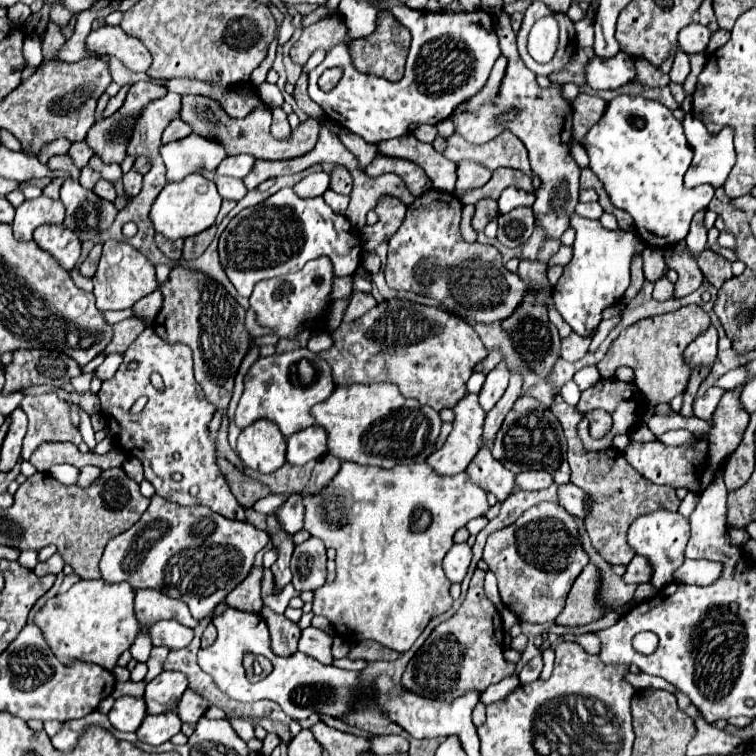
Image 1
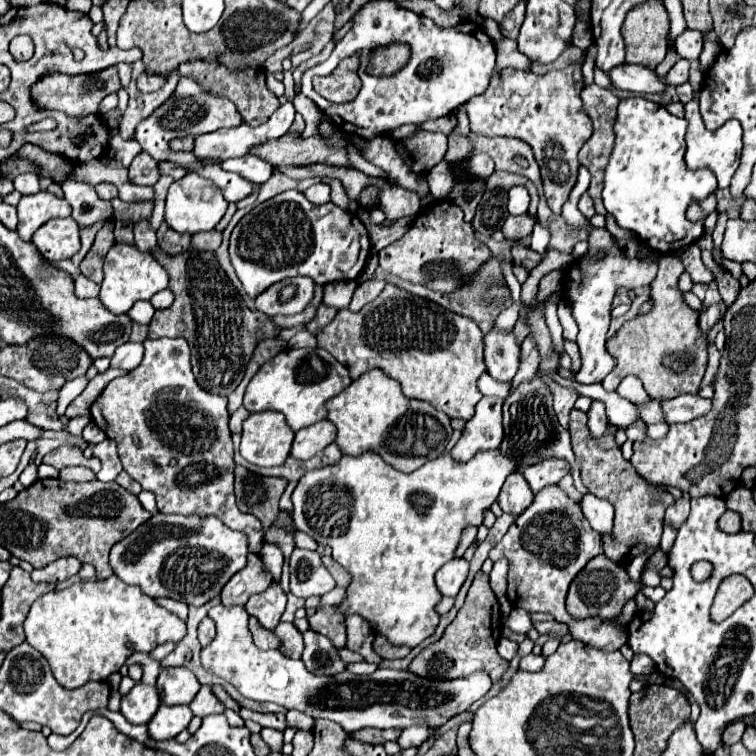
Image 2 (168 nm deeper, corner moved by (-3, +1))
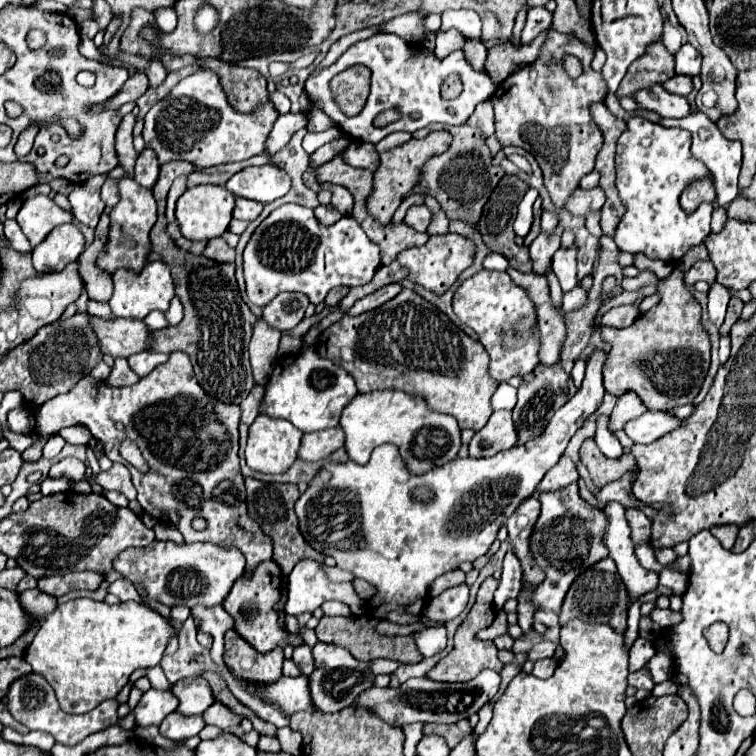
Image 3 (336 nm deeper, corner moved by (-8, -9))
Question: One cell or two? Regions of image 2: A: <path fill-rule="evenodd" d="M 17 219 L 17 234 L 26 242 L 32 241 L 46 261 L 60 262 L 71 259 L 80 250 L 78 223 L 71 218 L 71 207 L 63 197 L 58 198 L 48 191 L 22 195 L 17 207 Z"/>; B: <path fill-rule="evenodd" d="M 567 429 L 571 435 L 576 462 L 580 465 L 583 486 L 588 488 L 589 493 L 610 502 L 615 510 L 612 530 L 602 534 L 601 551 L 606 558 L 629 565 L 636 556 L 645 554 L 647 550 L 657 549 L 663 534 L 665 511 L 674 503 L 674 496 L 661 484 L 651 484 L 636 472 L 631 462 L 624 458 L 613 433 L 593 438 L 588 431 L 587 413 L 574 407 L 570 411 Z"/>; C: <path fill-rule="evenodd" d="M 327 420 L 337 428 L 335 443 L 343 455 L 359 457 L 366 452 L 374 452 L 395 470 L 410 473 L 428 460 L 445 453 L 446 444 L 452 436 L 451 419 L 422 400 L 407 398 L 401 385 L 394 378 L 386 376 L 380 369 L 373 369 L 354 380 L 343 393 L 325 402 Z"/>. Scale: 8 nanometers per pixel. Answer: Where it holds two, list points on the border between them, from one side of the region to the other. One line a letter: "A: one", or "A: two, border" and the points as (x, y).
A: two, border (70, 217), (56, 217), (46, 221), (31, 236), (31, 240)
B: one
C: one

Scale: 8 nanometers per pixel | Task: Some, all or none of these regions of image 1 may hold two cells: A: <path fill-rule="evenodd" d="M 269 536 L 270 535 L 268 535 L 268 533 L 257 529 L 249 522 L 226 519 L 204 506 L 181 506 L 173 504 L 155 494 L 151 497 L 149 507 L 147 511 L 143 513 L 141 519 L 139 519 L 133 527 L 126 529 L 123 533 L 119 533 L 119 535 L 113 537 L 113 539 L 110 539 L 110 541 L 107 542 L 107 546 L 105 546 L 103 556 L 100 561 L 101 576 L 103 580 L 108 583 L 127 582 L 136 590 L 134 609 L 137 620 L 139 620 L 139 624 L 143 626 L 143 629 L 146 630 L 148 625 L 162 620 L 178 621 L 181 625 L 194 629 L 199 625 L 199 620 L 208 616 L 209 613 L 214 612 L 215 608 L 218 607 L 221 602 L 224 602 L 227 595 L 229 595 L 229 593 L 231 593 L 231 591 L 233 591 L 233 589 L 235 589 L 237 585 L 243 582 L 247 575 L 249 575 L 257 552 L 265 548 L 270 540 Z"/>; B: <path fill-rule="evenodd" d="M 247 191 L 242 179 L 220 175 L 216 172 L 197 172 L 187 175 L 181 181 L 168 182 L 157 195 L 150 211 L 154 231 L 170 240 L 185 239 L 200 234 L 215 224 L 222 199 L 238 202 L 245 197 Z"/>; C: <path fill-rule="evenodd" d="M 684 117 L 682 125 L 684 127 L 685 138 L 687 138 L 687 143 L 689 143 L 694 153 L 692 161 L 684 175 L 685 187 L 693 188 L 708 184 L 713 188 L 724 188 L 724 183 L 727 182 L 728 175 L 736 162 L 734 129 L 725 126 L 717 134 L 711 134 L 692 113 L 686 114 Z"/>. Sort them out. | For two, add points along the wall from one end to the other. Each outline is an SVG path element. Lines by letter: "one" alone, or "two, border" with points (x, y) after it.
A: two, border (136, 590), (141, 588), (158, 589), (168, 596), (180, 600), (190, 614), (198, 620)
B: two, border (205, 173), (205, 177), (216, 186), (217, 192), (222, 198)
C: one

